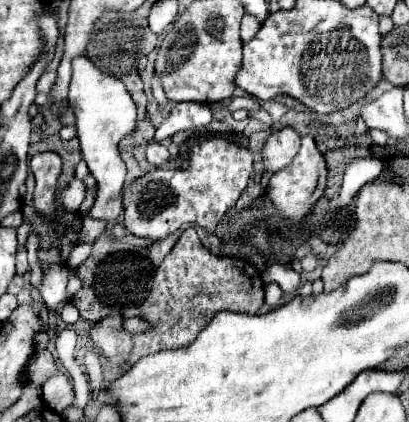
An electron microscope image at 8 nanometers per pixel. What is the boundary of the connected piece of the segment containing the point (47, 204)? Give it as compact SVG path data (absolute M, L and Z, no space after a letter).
M53 151L37 153L31 159L31 171L37 181L33 191L35 209L43 215L53 215L53 195L55 195L57 177L61 173L61 157Z

